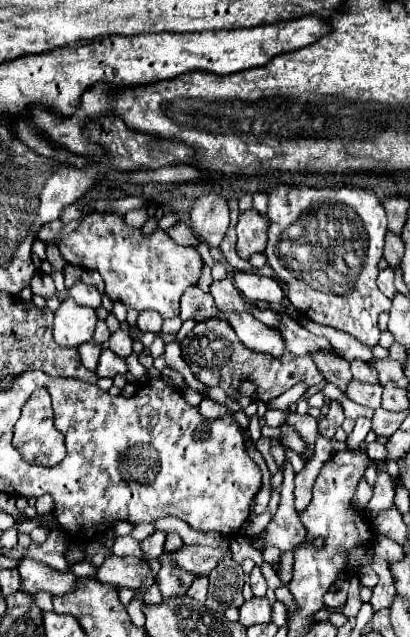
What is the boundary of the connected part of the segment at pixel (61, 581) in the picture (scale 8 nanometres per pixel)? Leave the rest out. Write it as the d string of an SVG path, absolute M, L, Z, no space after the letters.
M21 558L17 570L21 574L21 592L29 596L39 590L49 594L65 594L73 590L73 584L77 580L77 576L71 570L53 572L49 566L31 558Z

